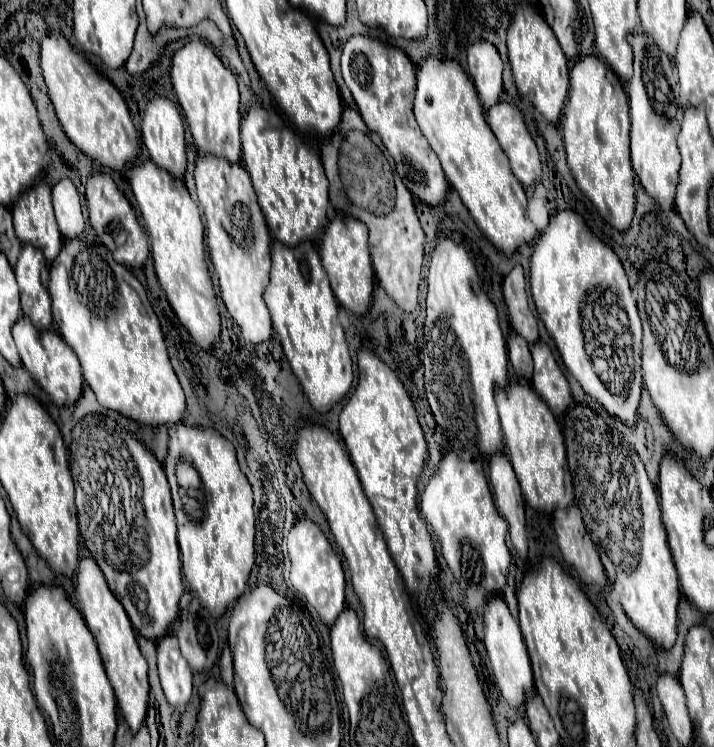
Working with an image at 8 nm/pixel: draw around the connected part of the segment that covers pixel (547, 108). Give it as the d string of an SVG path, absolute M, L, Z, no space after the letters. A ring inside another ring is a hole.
M522 3L516 7L514 23L508 27L508 59L514 75L514 83L518 87L518 93L528 99L542 117L556 125L562 117L562 109L568 97L568 61L560 49L560 43L556 41L556 35L552 29L548 29L548 23L544 17L528 3Z

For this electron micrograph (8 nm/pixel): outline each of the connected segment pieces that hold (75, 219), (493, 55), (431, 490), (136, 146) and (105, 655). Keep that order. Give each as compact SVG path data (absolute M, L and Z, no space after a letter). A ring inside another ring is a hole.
M62 179L52 187L52 205L58 229L64 239L74 239L84 231L80 197L70 179Z
M476 41L468 49L468 75L476 87L484 109L490 109L502 95L502 59L496 47L488 41Z
M444 453L438 473L430 479L420 495L420 511L440 539L442 557L462 587L468 609L482 615L488 599L504 591L512 561L512 553L506 547L508 525L496 511L482 467L454 461L450 453Z
M50 33L42 41L40 65L48 85L50 101L68 139L86 157L92 157L96 163L114 171L124 171L126 165L132 165L142 153L142 143L136 127L132 125L126 101L116 87L108 79L100 77L60 33Z
M84 555L78 565L78 577L76 577L76 593L78 599L82 601L82 615L84 621L94 635L98 643L98 651L102 655L102 663L108 675L108 681L114 687L116 701L120 707L122 717L126 719L130 731L138 731L144 723L146 717L146 701L148 701L148 669L146 669L146 659L142 657L138 643L136 643L136 633L132 629L132 623L128 621L128 615L124 613L124 607L116 597L110 593L104 575L100 573L96 561L90 555Z

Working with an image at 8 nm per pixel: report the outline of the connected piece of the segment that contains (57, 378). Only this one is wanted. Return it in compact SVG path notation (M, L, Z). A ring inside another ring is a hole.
M22 317L16 321L12 335L14 335L16 347L18 347L22 365L28 369L30 377L50 395L50 399L56 407L72 407L78 401L78 397L82 393L82 385L84 385L82 369L80 369L76 353L72 353L72 349L68 349L68 345L62 341L62 337L58 333L54 333L54 331L38 333L38 329L32 323L28 323L28 317Z

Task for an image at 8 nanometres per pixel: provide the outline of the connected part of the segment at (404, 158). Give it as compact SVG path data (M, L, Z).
M354 35L344 43L342 49L342 77L352 91L352 97L366 127L380 135L384 147L394 159L396 173L400 175L412 197L430 207L442 205L446 201L450 185L436 153L428 145L414 119L412 101L416 89L416 69L406 53L378 39Z

